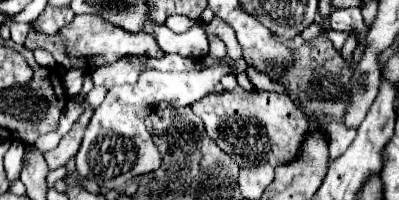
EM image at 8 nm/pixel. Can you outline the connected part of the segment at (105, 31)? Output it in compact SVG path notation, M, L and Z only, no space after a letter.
M74 16L74 20L64 26L60 32L56 32L54 36L46 36L40 30L34 28L34 22L30 24L30 32L26 36L26 48L36 50L36 48L44 48L48 50L54 60L58 64L62 64L64 68L70 68L72 60L82 60L82 64L90 66L90 68L98 68L104 64L112 64L116 60L120 60L126 54L144 54L144 56L152 56L152 58L160 58L164 52L160 52L158 44L152 40L152 36L132 36L130 32L124 32L122 28L116 28L112 24L108 24L106 20L100 20L98 16Z

